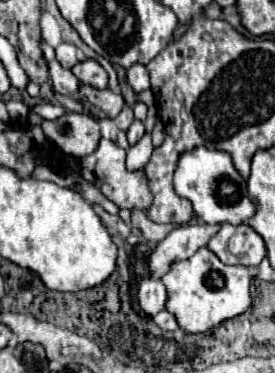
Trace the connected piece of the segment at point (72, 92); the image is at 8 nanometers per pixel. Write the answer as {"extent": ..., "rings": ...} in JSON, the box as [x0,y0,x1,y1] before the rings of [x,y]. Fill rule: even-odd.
{"extent":[42,43,80,97],"rings":[[[42,43],[42,49],[44,49],[46,61],[48,61],[50,81],[52,81],[54,91],[56,91],[56,93],[62,93],[62,95],[68,95],[68,97],[78,97],[80,81],[72,75],[72,71],[60,67],[60,63],[54,59],[54,49],[52,49],[52,47],[48,47],[46,43]]]}

